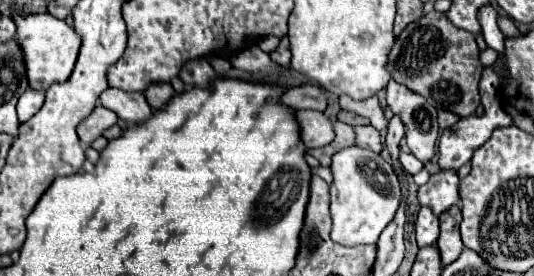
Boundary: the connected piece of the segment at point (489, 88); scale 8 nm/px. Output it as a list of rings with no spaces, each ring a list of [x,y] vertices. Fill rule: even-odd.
[[[484,70],[482,72],[482,80],[480,80],[480,94],[486,98],[486,112],[484,116],[468,116],[468,118],[460,118],[454,126],[446,128],[444,134],[440,136],[440,144],[438,144],[438,166],[440,170],[460,170],[464,164],[468,164],[472,160],[472,152],[482,146],[486,142],[486,138],[500,126],[510,126],[512,118],[510,114],[506,114],[500,104],[498,104],[498,76],[492,70]]]

